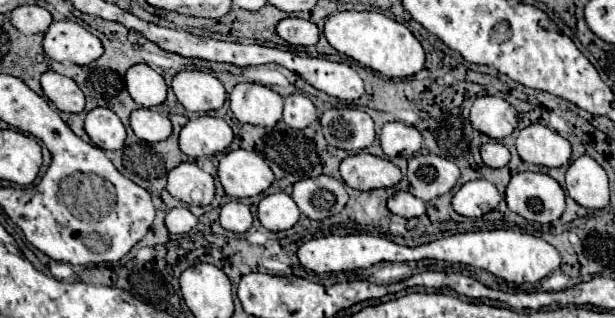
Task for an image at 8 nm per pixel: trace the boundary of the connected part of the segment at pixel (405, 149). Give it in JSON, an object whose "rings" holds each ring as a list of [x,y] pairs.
{"rings":[[[388,122],[380,130],[380,146],[388,158],[412,156],[422,148],[422,134],[402,122]]]}

